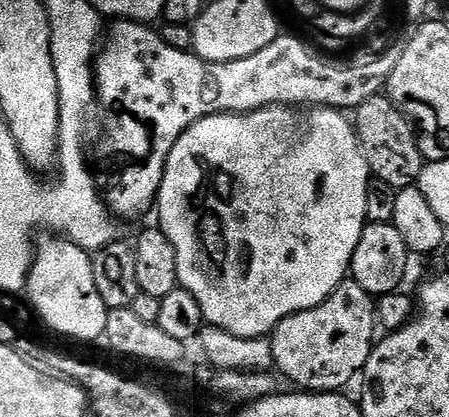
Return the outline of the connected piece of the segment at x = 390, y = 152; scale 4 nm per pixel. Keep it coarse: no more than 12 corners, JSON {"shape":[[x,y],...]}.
{"shape":[[381,94],[354,110],[369,173],[411,188],[426,163],[416,129]]}

